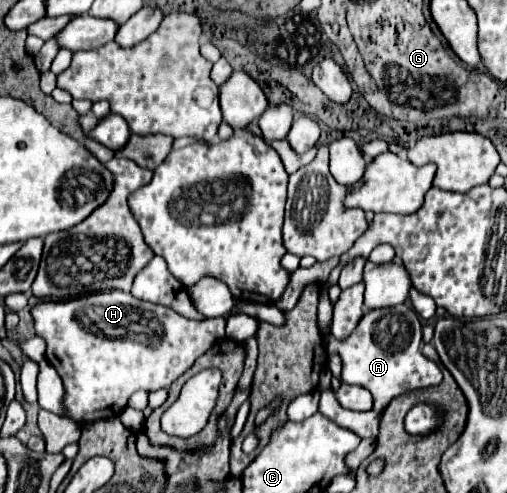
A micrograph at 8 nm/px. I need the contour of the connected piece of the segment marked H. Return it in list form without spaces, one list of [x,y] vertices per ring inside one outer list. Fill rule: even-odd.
[[[121,290],[103,294],[87,294],[65,302],[43,302],[33,308],[35,330],[47,342],[47,360],[59,372],[65,386],[67,418],[81,422],[93,422],[99,418],[113,418],[123,412],[127,400],[137,390],[159,390],[171,386],[193,362],[203,356],[215,340],[225,336],[223,318],[207,318],[203,322],[189,320],[167,306],[143,302]]]

